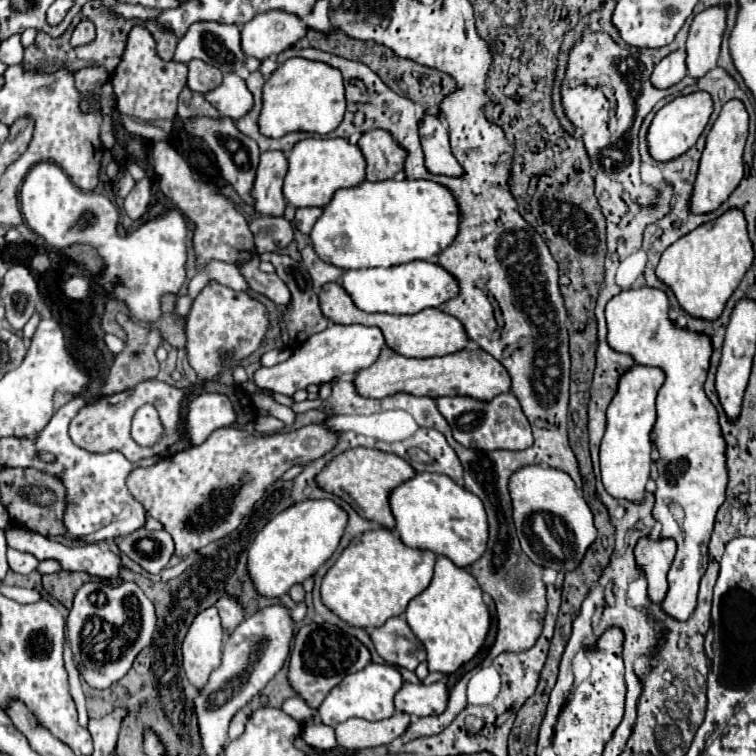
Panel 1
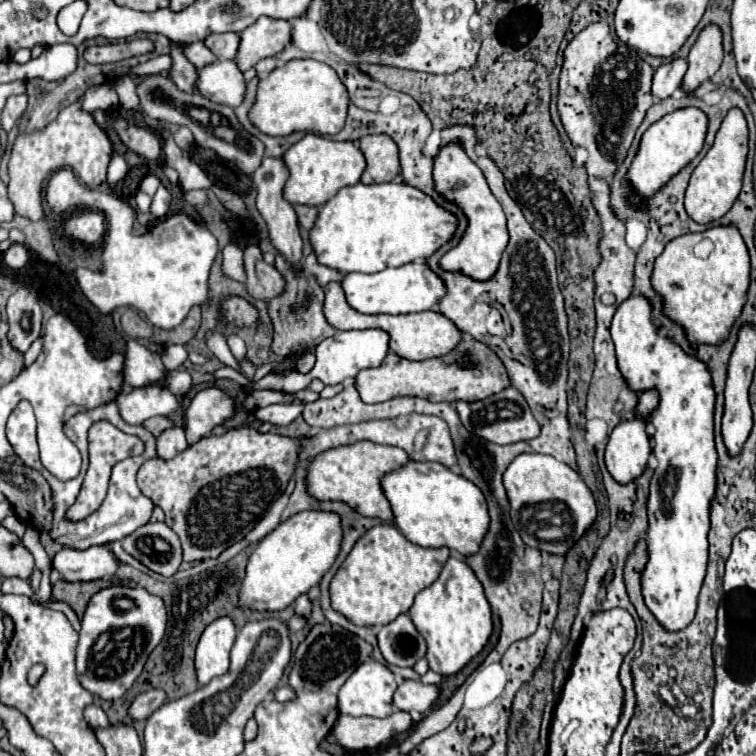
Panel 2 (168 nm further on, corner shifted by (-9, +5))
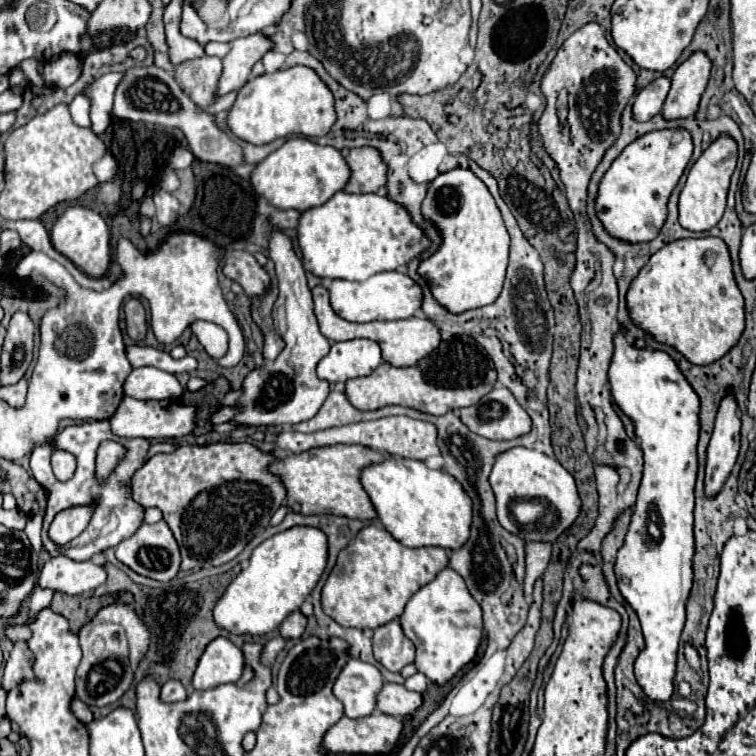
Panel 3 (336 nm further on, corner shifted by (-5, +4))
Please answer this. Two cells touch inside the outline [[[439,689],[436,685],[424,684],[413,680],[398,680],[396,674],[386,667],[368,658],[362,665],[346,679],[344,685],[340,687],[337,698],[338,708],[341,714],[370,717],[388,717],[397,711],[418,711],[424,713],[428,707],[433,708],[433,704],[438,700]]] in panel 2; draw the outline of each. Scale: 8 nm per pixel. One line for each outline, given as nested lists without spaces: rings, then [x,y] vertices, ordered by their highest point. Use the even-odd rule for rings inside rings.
[[[368,658],[340,687],[337,695],[340,713],[353,717],[388,717],[394,712],[392,696],[394,696],[398,681],[396,674],[392,673],[388,667]]]
[[[400,680],[392,696],[392,705],[397,711],[424,713],[428,707],[433,708],[438,697],[439,689],[436,685],[424,684],[420,680]]]

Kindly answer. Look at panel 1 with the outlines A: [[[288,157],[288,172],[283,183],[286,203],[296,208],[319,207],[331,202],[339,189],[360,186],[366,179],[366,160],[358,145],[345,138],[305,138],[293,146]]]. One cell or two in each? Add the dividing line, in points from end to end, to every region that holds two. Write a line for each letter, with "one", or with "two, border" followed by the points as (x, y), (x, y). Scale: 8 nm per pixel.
A: one

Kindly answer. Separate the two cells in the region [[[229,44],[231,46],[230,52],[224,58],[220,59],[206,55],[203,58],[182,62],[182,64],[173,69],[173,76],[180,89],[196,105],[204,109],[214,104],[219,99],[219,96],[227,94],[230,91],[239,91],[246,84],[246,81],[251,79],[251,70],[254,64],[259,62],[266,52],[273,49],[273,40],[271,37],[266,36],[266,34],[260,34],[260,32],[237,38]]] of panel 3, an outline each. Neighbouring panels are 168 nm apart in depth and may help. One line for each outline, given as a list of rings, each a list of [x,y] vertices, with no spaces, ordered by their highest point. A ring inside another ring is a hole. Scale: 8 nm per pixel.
[[[250,34],[229,43],[230,52],[222,59],[223,71],[218,83],[218,95],[235,91],[251,79],[251,70],[270,49],[273,40],[266,34]]]
[[[206,55],[182,62],[173,69],[173,76],[196,105],[207,109],[219,99],[218,83],[222,71],[222,59]]]

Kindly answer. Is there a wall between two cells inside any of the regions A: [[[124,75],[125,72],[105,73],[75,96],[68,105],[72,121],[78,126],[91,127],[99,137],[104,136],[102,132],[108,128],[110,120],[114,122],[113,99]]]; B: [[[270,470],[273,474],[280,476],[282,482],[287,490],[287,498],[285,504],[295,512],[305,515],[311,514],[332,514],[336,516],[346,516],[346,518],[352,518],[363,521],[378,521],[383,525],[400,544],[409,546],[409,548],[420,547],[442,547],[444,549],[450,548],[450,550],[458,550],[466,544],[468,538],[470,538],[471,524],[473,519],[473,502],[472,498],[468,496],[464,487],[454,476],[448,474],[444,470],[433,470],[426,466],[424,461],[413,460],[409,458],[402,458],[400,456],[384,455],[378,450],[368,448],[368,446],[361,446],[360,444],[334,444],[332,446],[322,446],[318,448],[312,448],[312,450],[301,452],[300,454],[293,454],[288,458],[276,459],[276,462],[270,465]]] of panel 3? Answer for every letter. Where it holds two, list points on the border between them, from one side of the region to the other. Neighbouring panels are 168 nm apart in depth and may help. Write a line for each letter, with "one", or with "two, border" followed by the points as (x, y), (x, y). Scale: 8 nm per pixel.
A: two, border (82, 93), (89, 99), (90, 108), (88, 116), (91, 126)
B: two, border (387, 455), (381, 461), (368, 465), (359, 478), (377, 519)

